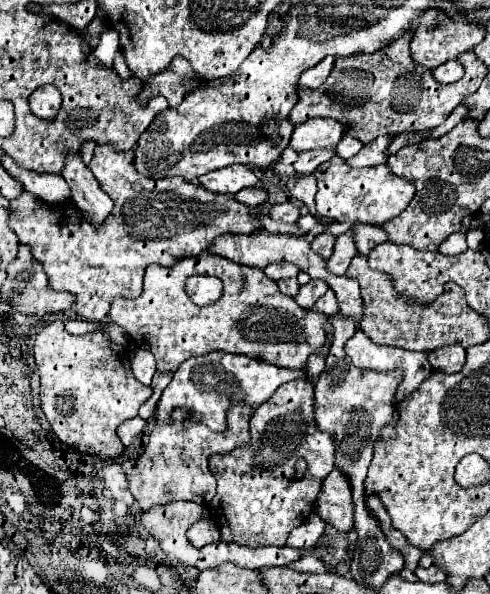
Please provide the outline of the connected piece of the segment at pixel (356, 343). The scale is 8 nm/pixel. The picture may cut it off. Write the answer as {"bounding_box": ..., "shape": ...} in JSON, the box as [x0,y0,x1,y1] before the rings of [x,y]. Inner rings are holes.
{"bounding_box":[344,329,434,401],"shape":[[[360,329],[344,343],[344,351],[360,369],[402,371],[404,379],[396,391],[396,401],[410,395],[410,391],[416,391],[418,385],[434,371],[426,359],[426,353],[376,345]]]}

